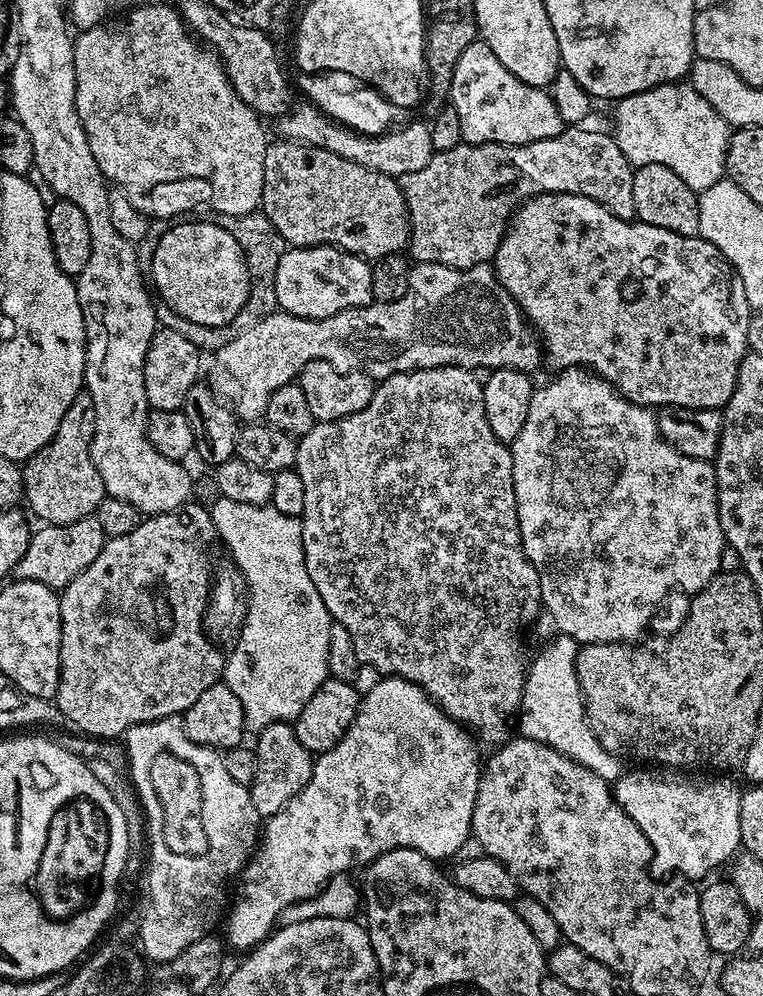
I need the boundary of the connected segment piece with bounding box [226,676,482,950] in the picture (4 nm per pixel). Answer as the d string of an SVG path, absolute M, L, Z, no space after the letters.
M386 676L377 679L377 681L377 684L368 693L366 691L363 693L358 714L354 718L354 722L350 722L350 730L346 730L346 734L338 742L338 746L334 746L328 752L319 753L315 757L312 777L308 785L282 811L267 817L262 828L262 839L259 841L258 850L253 851L248 863L242 869L244 881L240 884L240 897L237 898L236 905L234 905L235 900L231 905L231 908L233 907L232 913L230 913L231 908L227 913L229 916L226 944L229 949L251 950L255 948L267 936L272 935L280 915L287 907L318 895L328 880L334 878L335 875L351 873L352 868L358 867L357 869L359 869L361 866L367 866L373 860L378 859L383 852L389 852L395 848L413 848L430 860L444 862L447 856L449 858L455 857L457 850L471 837L472 811L474 810L474 802L478 798L478 782L482 771L482 756L480 760L479 754L476 753L477 741L473 739L467 728L449 718L417 684L403 680L400 676Z

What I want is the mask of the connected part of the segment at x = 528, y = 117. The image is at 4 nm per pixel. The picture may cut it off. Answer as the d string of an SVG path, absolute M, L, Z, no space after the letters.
M473 39L470 46L458 58L458 66L454 66L454 82L450 106L458 110L458 123L462 125L462 141L466 144L529 144L542 142L546 138L554 138L563 132L566 125L562 114L558 114L558 106L552 101L551 91L535 88L510 74L498 58L494 58L494 50L486 46L484 41Z

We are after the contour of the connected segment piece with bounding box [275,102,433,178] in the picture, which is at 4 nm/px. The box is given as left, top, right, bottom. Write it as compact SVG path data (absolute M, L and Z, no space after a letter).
M308 102L302 104L301 108L293 107L291 111L275 121L276 128L280 131L277 133L283 139L295 141L297 144L318 146L322 150L330 150L342 158L350 158L350 162L358 162L358 166L366 166L375 172L397 178L402 174L414 174L414 170L422 170L422 166L426 166L426 162L430 162L433 150L430 142L430 127L427 123L405 123L383 135L367 136L337 123Z

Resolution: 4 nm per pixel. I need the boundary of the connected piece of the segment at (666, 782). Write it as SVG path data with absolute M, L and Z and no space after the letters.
M663 766L655 770L641 768L644 768L641 772L625 771L615 781L614 795L618 806L646 834L652 847L651 867L657 873L672 872L668 874L700 882L704 875L739 851L742 790L732 779L726 776L703 779L700 774Z

